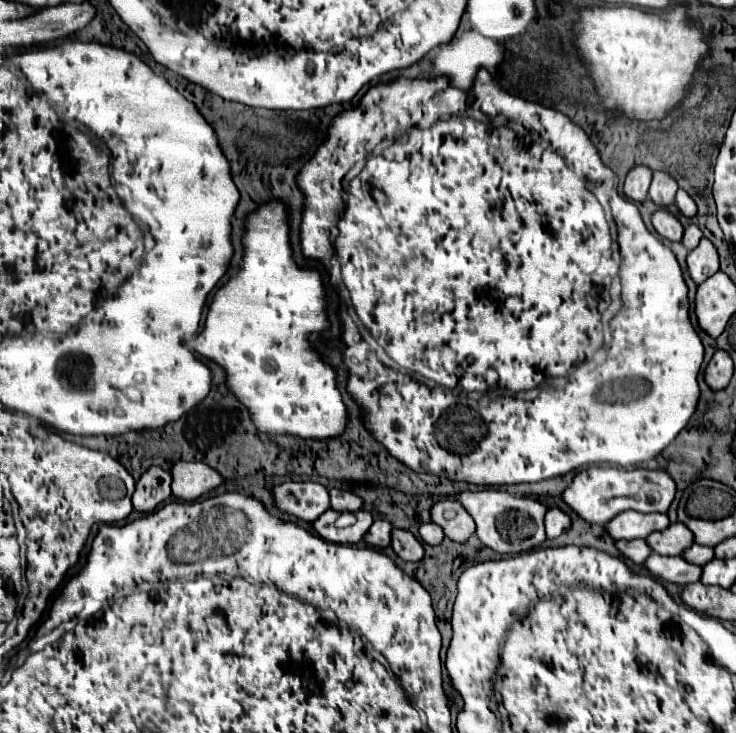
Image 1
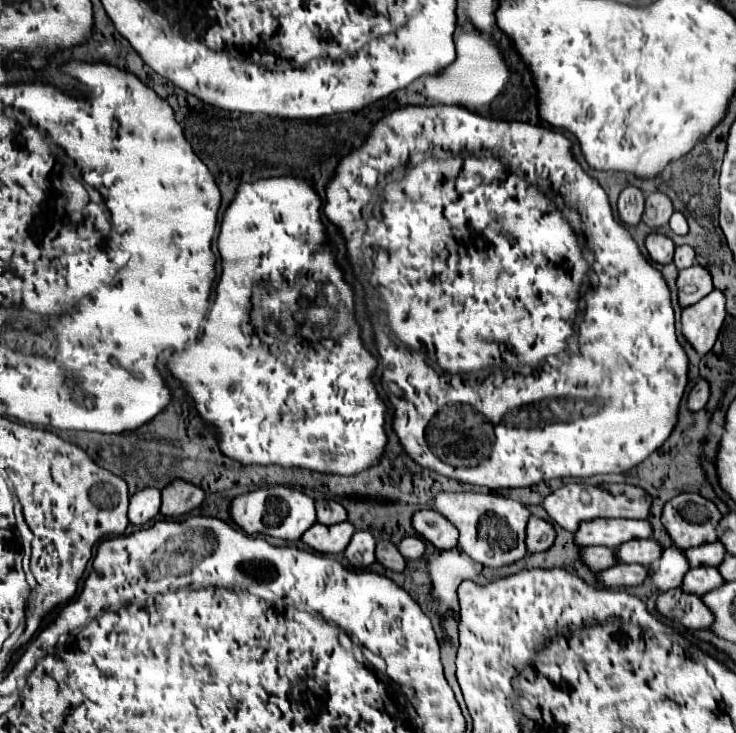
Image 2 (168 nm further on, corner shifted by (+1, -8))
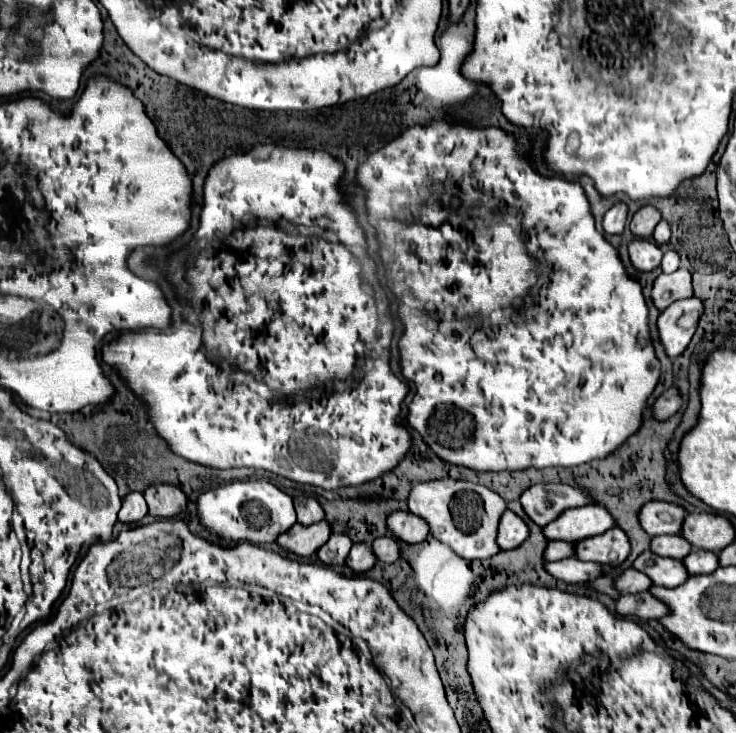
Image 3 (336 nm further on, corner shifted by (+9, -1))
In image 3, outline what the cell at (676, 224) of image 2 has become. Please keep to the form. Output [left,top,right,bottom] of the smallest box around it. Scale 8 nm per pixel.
[654,220,672,244]

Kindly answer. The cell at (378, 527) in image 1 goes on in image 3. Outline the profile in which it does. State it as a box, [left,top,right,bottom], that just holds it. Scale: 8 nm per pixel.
[318,532,352,566]

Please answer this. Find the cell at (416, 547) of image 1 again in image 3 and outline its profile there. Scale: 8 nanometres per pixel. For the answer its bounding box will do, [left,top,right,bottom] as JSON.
[346,542,378,572]

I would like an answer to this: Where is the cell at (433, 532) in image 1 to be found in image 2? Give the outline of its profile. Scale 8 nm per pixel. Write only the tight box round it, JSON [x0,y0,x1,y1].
[398,537,424,561]

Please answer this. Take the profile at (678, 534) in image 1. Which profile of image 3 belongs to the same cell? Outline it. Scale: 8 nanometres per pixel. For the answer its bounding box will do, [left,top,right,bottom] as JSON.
[576,528,630,566]

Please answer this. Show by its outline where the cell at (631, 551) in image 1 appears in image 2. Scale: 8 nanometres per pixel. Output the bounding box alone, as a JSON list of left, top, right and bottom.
[580,547,616,571]

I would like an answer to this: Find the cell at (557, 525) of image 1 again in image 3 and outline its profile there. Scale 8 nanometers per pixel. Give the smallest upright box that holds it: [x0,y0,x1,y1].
[498,510,530,550]

